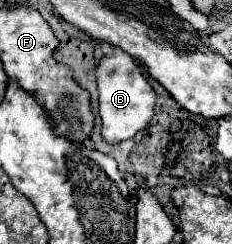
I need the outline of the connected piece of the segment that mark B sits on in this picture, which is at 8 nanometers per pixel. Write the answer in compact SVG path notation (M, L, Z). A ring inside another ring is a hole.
M115 49L115 55L105 55L97 65L97 89L99 89L99 115L101 115L101 137L107 143L119 143L135 137L143 131L153 117L155 91L143 77L137 61L121 49Z

